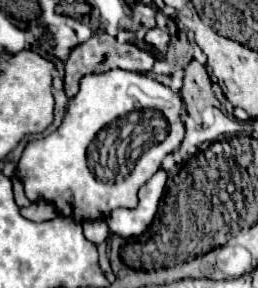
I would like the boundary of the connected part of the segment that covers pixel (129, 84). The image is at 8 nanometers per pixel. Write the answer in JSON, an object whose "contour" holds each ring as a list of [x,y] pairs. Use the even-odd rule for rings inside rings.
{"contour":[[[109,70],[109,72],[105,72],[105,74],[89,74],[89,76],[83,76],[83,78],[81,78],[81,88],[79,88],[79,92],[77,92],[77,94],[75,94],[75,96],[69,100],[69,106],[67,106],[67,112],[65,112],[63,124],[61,124],[61,126],[59,126],[59,128],[57,128],[53,134],[45,136],[43,140],[35,140],[33,144],[29,144],[29,146],[25,148],[25,152],[23,152],[21,160],[19,160],[19,164],[17,164],[17,178],[23,182],[25,196],[27,196],[31,202],[37,202],[37,200],[47,200],[47,202],[51,202],[51,204],[57,208],[57,212],[61,212],[63,216],[69,216],[69,218],[73,218],[73,220],[79,220],[79,222],[85,222],[87,218],[89,218],[89,220],[101,220],[101,218],[109,216],[109,214],[111,214],[115,208],[127,208],[127,210],[135,208],[135,204],[139,202],[139,198],[137,198],[137,192],[139,192],[139,188],[141,188],[141,186],[143,186],[143,184],[145,184],[145,182],[147,182],[147,180],[149,180],[149,178],[151,178],[151,176],[153,176],[153,174],[155,174],[155,172],[161,168],[161,160],[163,160],[163,158],[165,158],[169,152],[173,152],[175,148],[179,148],[179,144],[181,144],[181,142],[183,142],[183,138],[185,138],[185,126],[183,126],[183,122],[181,122],[181,110],[183,110],[183,100],[181,100],[181,96],[179,96],[177,92],[173,92],[169,86],[165,86],[165,84],[161,84],[161,82],[157,82],[157,80],[153,80],[153,78],[145,76],[145,74],[141,74],[141,72],[129,72],[129,70]],[[147,130],[165,130],[165,140],[157,140],[157,142],[155,142],[155,136],[153,136],[153,132],[147,132]],[[129,134],[133,134],[133,136],[135,136],[135,142],[139,140],[137,144],[133,144],[133,152],[129,152],[129,138],[127,138]]]}

